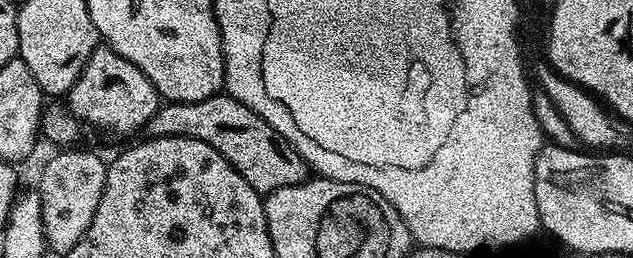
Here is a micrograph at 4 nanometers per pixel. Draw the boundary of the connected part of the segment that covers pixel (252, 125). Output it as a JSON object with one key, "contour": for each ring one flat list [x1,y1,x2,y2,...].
{"contour":[[218,94,211,98,203,98,203,102,175,102,170,100,162,103,157,113,145,123,143,129,146,137,152,138,195,138,199,142,207,142,211,150,219,150,227,162,251,186,251,190,268,194,275,190,283,190,283,186,295,186,310,179,311,169,283,138,255,110,243,106,235,97]]}

